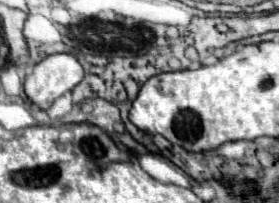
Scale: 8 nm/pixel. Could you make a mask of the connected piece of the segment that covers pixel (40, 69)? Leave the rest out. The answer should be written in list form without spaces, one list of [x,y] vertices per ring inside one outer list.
[[[50,54],[34,66],[34,72],[26,78],[24,88],[34,106],[48,110],[58,96],[74,90],[82,78],[84,70],[72,54]]]

